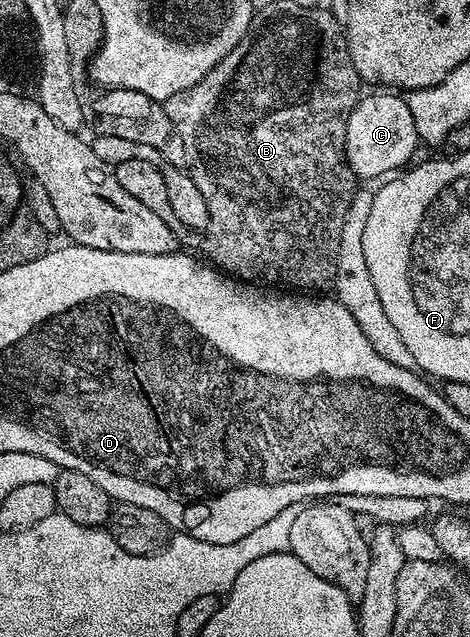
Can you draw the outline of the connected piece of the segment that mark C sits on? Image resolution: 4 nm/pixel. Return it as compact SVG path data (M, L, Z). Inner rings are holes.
M390 90L371 92L374 93L367 100L359 99L348 118L346 131L346 161L359 181L373 176L386 178L405 169L415 159L414 151L420 148L416 122L412 122L412 110L408 110L405 99Z

